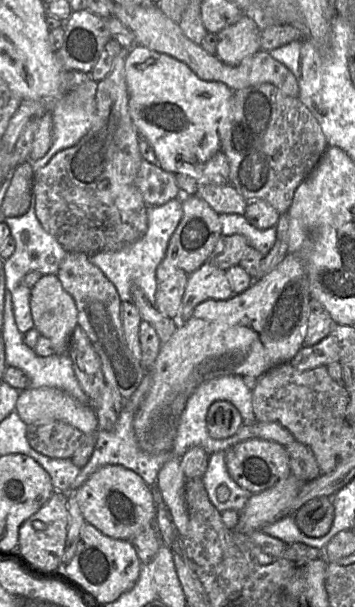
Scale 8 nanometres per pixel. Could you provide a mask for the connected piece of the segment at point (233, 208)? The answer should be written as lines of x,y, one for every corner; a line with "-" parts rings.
208,184
199,188
197,196
218,214
244,215
248,201
230,185

